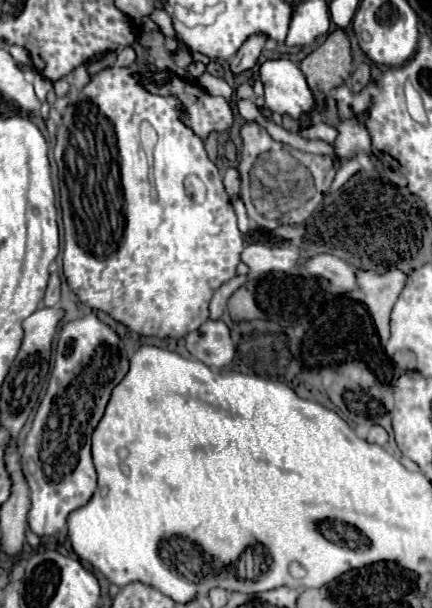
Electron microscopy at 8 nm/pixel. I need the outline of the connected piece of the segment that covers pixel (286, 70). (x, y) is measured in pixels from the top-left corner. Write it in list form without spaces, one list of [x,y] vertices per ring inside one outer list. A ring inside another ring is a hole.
[[[268,59],[260,65],[260,81],[264,83],[264,99],[266,99],[266,107],[284,115],[292,115],[294,119],[304,117],[306,113],[312,111],[314,107],[314,97],[312,91],[308,89],[308,83],[302,75],[302,71],[298,69],[296,63],[292,63],[290,59]]]

